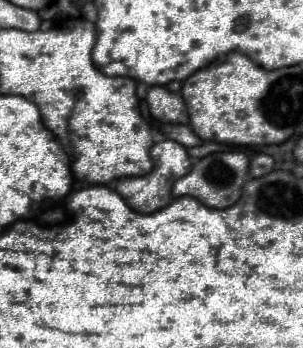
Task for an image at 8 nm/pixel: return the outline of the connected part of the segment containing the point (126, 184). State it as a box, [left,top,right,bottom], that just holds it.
[116,140,192,214]

